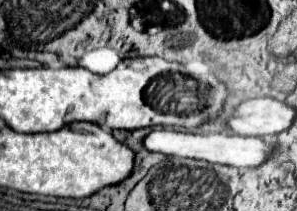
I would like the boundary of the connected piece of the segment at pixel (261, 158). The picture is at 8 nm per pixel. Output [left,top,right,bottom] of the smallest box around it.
[143,130,273,166]

